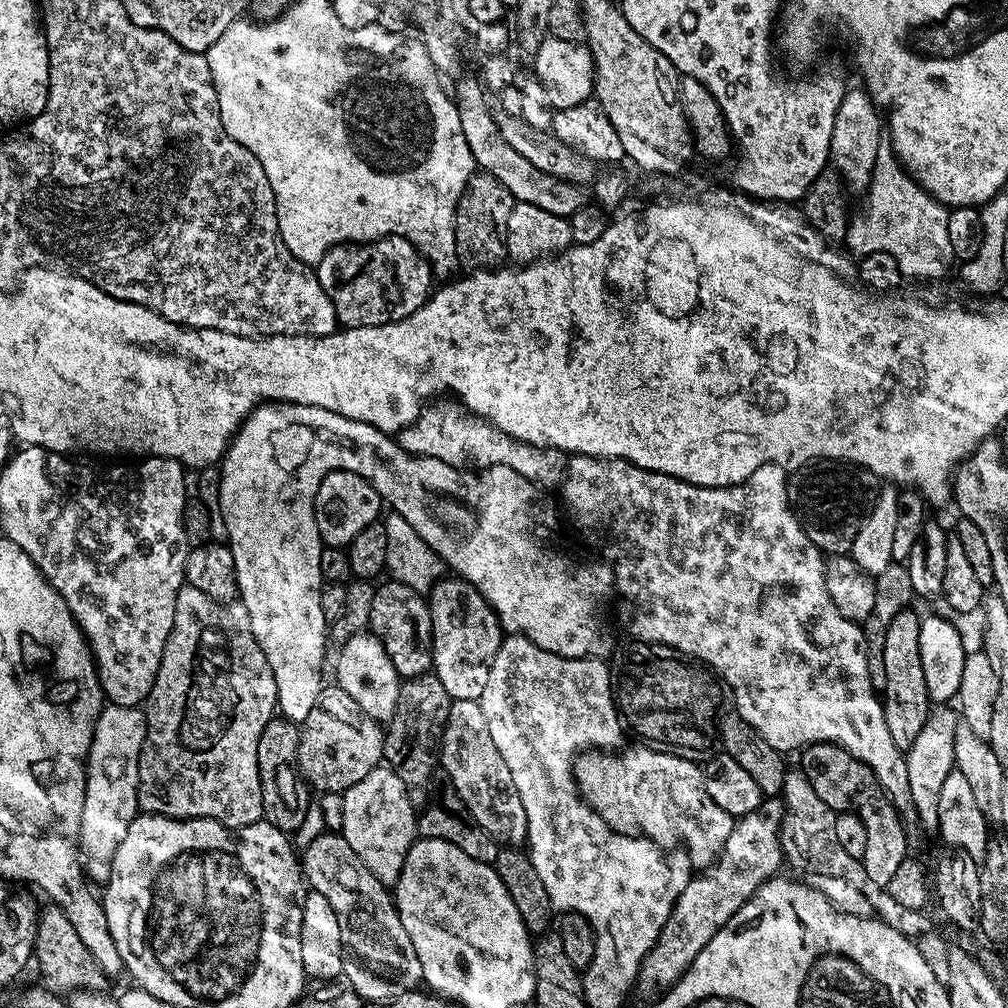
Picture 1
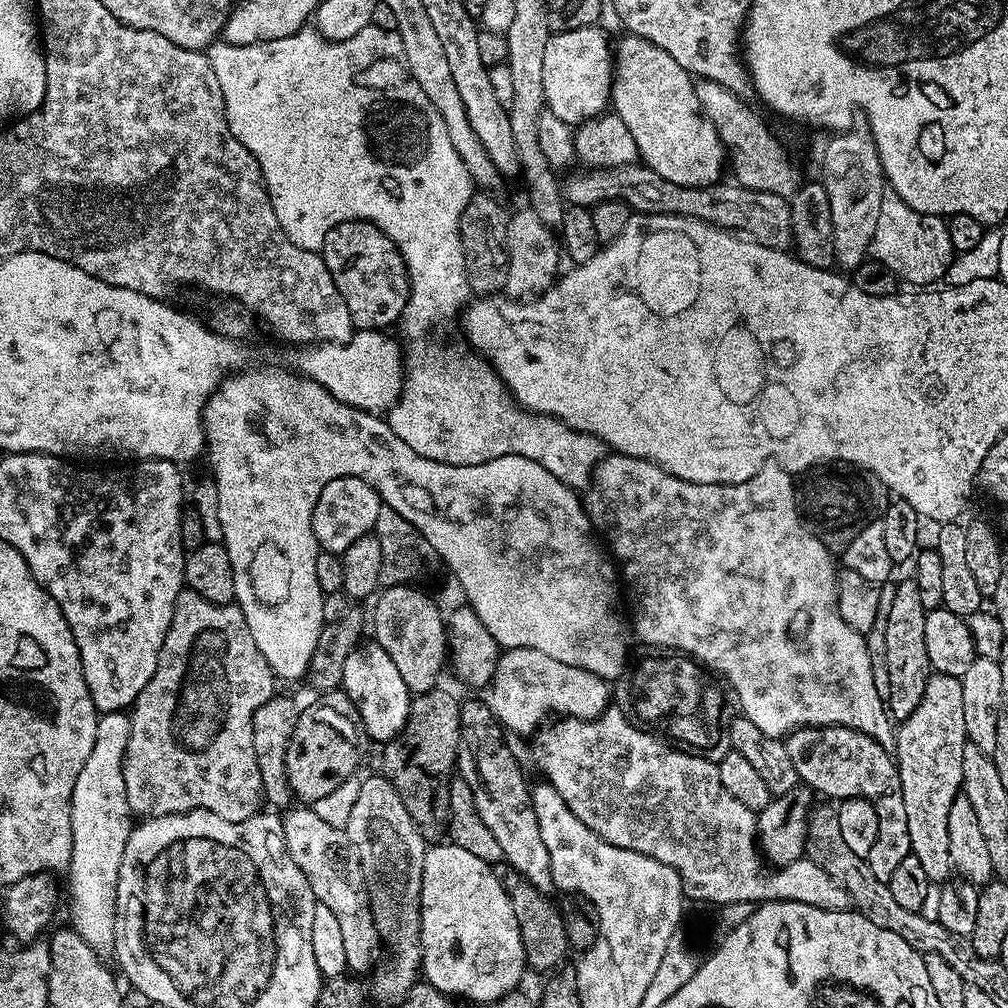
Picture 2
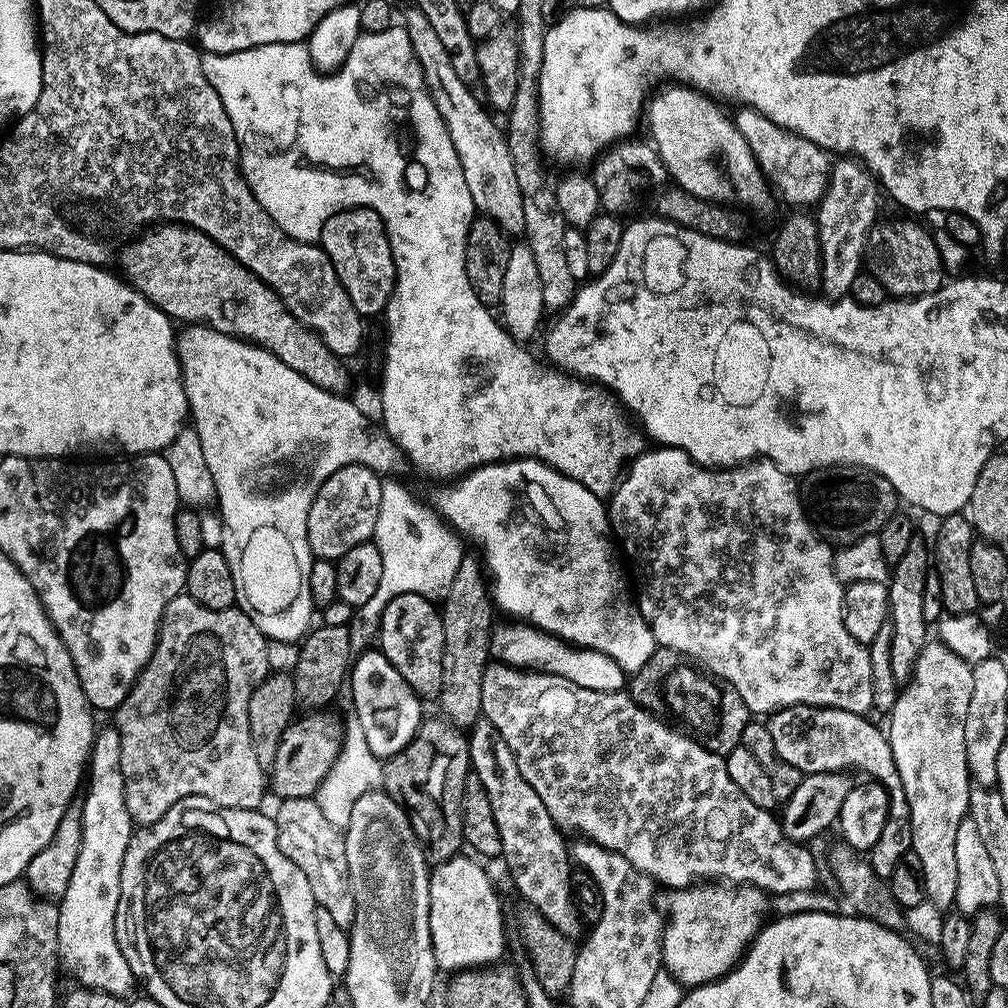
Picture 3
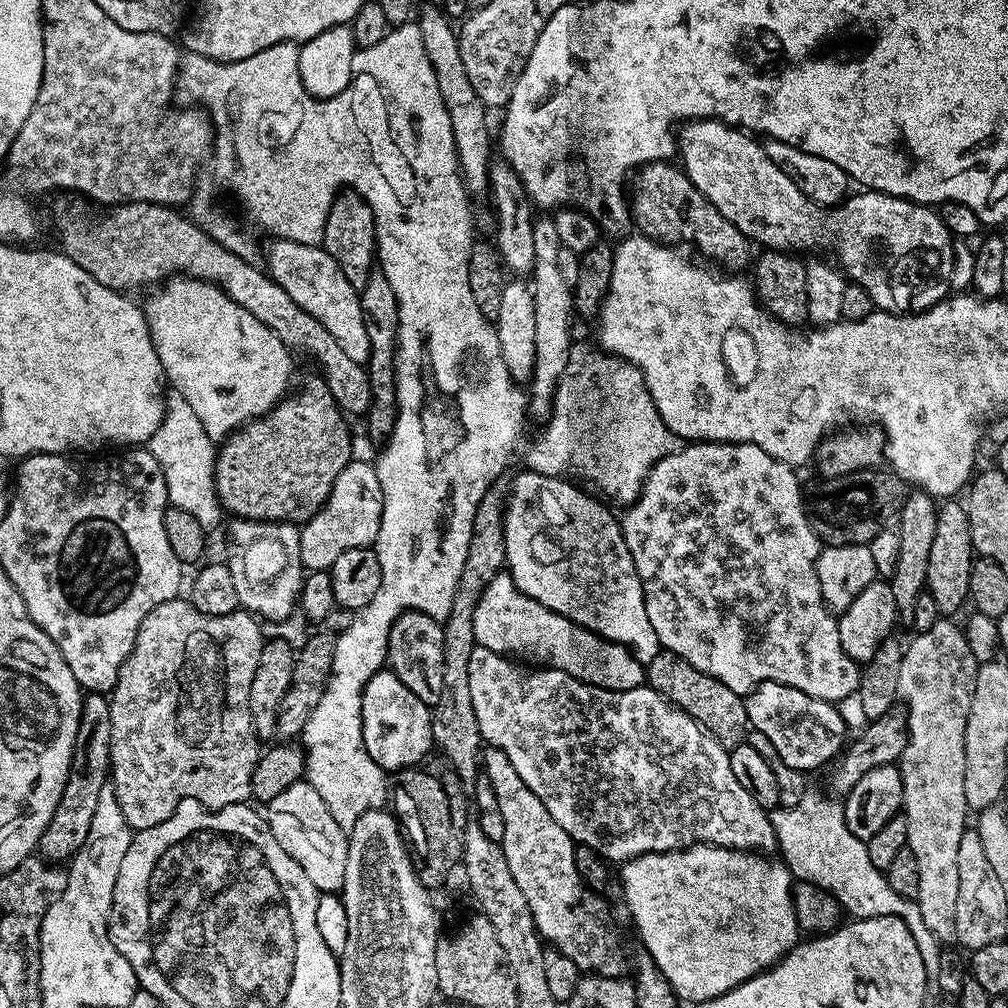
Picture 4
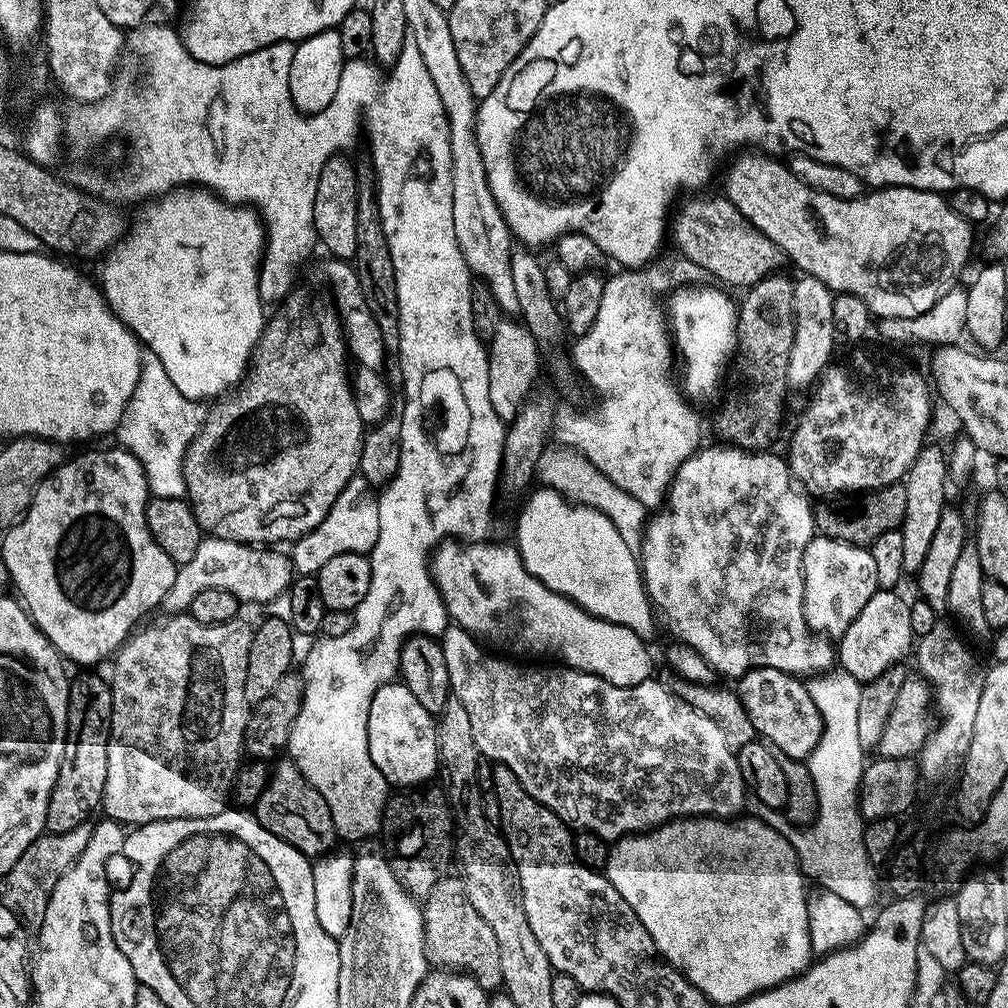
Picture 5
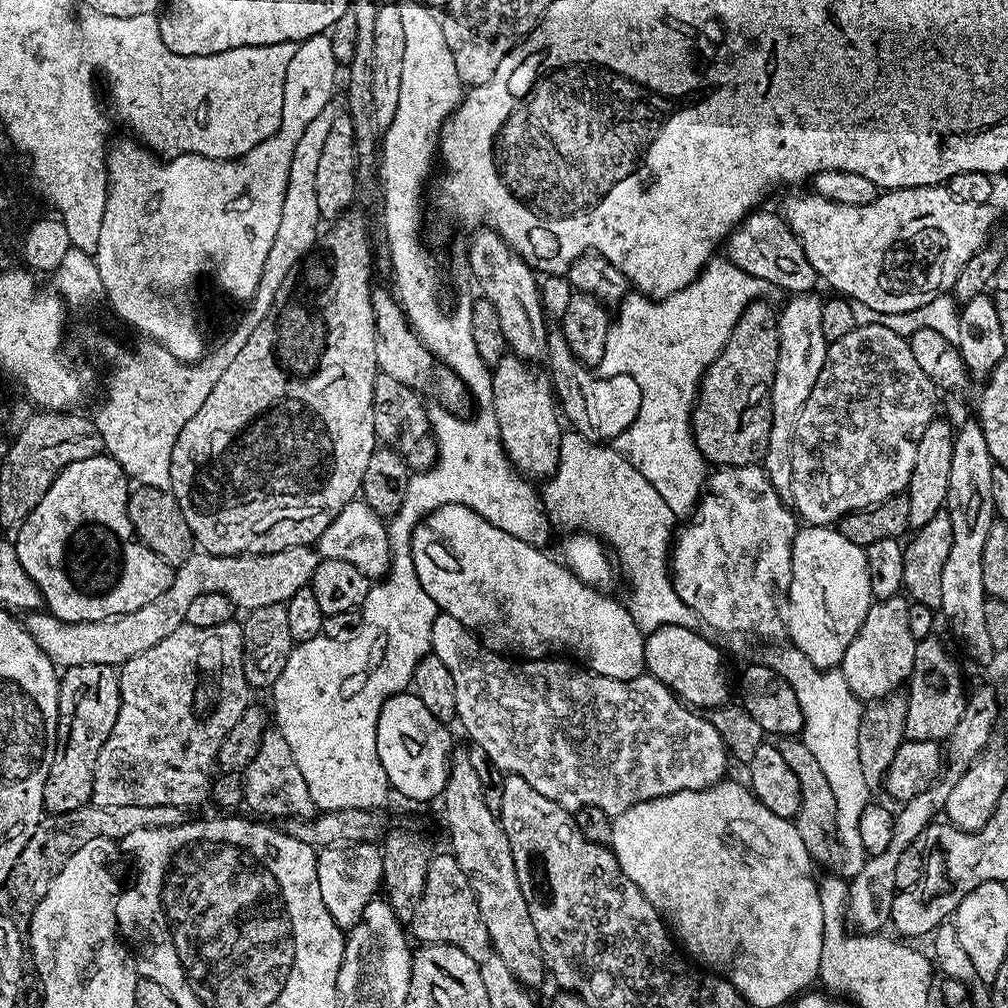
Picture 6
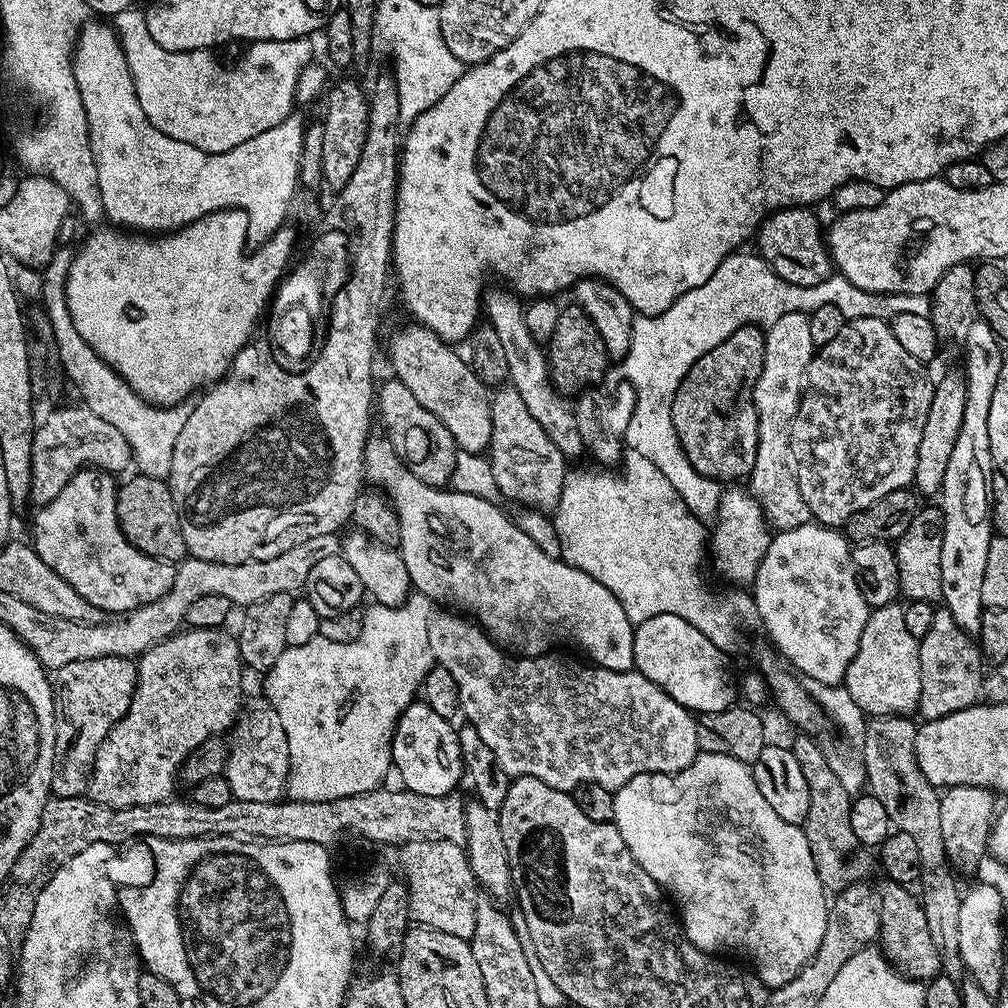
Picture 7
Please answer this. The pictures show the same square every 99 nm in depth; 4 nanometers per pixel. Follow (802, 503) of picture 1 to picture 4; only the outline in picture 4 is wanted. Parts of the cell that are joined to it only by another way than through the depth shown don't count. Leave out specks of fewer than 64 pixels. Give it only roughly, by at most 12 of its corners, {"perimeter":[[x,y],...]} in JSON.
{"perimeter":[[891,470],[803,489],[828,546],[871,544],[910,491]]}

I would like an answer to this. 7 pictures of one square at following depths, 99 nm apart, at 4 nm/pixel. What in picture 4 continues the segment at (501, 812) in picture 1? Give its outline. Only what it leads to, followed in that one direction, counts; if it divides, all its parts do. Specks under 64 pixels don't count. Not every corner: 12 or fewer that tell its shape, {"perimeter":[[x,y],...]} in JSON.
{"perimeter":[[491,746],[482,772],[541,941],[619,977],[624,948],[577,845]]}

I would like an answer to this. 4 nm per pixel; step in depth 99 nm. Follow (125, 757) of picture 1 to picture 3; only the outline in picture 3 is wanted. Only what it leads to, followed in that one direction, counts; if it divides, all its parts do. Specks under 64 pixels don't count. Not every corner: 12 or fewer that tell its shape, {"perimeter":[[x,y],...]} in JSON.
{"perimeter":[[122,738],[92,741],[82,848],[59,901],[58,964],[79,987],[127,997],[118,946],[134,825]]}

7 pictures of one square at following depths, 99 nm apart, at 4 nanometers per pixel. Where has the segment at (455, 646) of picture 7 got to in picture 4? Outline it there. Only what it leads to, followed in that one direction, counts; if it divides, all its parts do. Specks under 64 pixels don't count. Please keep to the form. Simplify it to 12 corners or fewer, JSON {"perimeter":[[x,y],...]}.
{"perimeter":[[470,654],[485,745],[604,860],[771,853],[729,749],[651,686]]}

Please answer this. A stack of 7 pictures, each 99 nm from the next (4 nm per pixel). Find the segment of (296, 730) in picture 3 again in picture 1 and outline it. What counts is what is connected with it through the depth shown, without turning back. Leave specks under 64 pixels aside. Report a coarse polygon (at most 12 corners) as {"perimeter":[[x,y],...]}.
{"perimeter":[[321,687],[299,725],[309,789],[344,793],[384,760],[381,721]]}

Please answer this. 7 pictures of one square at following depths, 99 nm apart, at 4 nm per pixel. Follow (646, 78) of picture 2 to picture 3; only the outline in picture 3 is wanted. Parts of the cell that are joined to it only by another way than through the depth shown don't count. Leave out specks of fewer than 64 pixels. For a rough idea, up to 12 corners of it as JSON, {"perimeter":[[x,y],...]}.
{"perimeter":[[679,82],[653,91],[647,135],[675,187],[770,211],[735,119]]}

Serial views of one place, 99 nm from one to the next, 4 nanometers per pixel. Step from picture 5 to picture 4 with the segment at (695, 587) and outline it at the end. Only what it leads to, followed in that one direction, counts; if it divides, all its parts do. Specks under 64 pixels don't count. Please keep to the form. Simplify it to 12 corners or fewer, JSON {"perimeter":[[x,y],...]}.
{"perimeter":[[692,442],[620,520],[661,649],[857,695],[791,467]]}

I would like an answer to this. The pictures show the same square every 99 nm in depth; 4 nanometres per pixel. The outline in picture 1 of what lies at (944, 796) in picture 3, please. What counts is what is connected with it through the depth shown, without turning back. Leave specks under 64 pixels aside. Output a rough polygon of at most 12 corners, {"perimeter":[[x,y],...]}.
{"perimeter":[[936,706],[906,749],[920,826],[939,829],[958,712]]}

